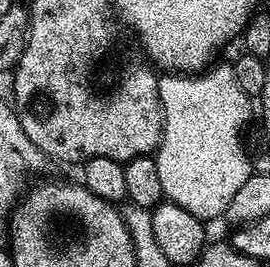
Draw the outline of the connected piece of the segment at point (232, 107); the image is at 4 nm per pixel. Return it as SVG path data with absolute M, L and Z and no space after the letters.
M233 66L213 67L201 73L166 73L158 80L158 97L162 101L162 140L158 143L154 160L156 169L160 169L160 185L164 185L164 196L169 202L180 205L180 209L188 209L192 217L203 221L211 221L217 215L218 218L225 216L232 197L252 174L250 155L242 144L242 134L250 119L251 96L236 85Z

